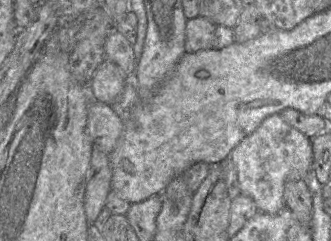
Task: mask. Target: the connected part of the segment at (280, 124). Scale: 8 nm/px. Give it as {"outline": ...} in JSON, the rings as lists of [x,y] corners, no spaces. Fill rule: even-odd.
{"outline":[[[280,113],[266,117],[230,153],[238,172],[241,193],[251,197],[258,210],[276,214],[286,207],[284,187],[289,180],[309,181],[313,175],[311,139],[281,118]]]}

